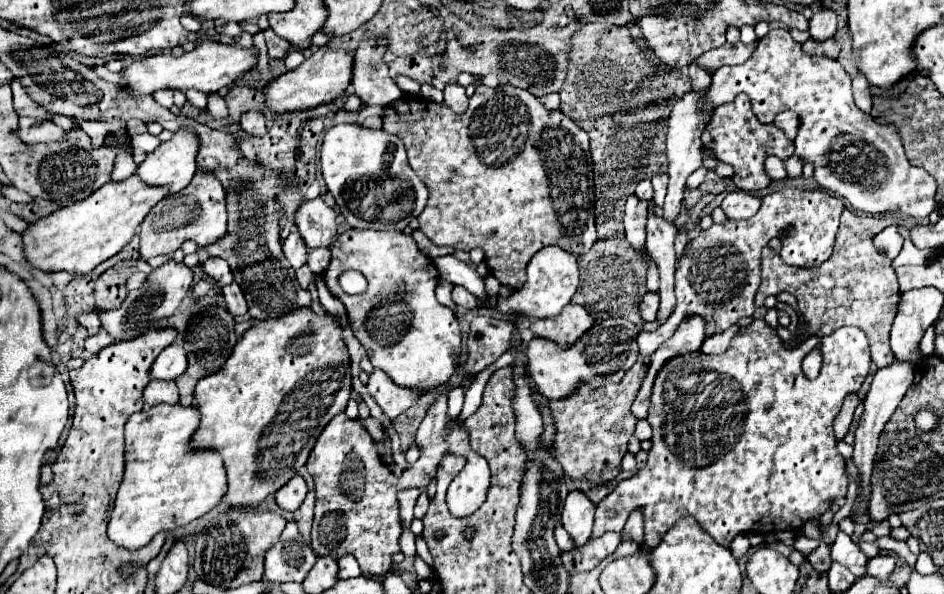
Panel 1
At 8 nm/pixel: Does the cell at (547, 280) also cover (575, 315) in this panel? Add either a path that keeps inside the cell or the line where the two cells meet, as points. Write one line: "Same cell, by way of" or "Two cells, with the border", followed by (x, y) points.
Two cells, with the border (531, 319), (547, 319), (557, 317), (564, 310), (564, 307), (566, 307), (566, 305), (569, 305), (572, 302)

